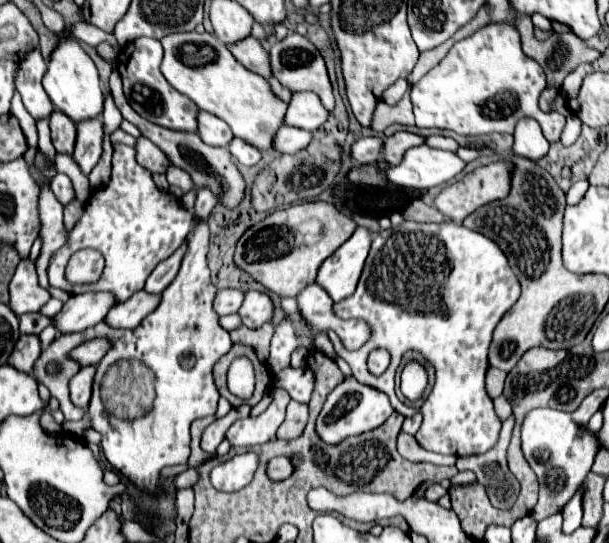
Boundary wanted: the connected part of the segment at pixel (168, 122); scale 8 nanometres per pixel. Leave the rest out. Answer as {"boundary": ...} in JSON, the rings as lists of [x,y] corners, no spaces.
{"boundary":[[[138,38],[136,42],[124,46],[118,54],[118,72],[124,82],[124,96],[128,104],[146,120],[170,128],[170,130],[184,130],[196,132],[196,116],[200,108],[186,98],[184,94],[176,92],[160,72],[160,60],[164,56],[162,44],[156,38]]]}

